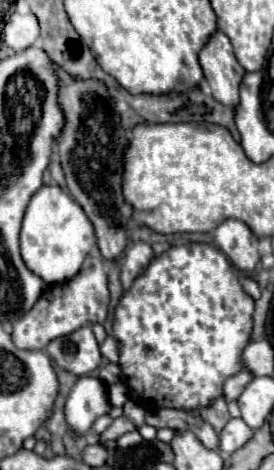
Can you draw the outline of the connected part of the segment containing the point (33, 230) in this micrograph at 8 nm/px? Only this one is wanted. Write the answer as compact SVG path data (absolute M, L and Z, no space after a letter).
M56 184L42 186L30 200L22 230L20 230L20 252L22 260L32 274L44 280L48 286L64 284L78 274L84 258L96 246L94 228L86 218L84 210Z

